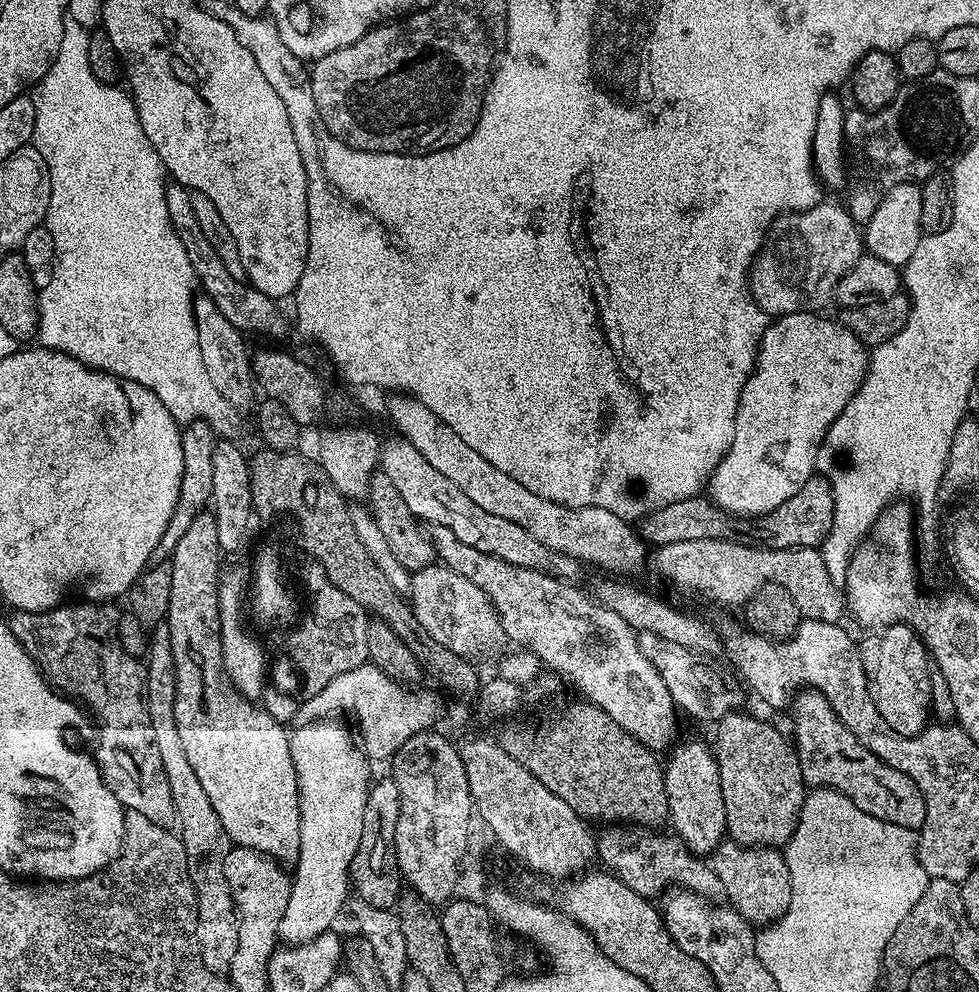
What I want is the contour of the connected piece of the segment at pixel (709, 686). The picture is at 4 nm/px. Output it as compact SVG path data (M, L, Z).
M641 632L638 635L638 646L642 650L642 654L646 654L646 658L650 658L650 666L654 666L654 670L658 670L658 674L662 674L662 682L666 682L666 690L670 690L670 694L672 695L672 700L677 706L677 709L681 713L684 712L688 716L693 716L694 719L696 720L712 720L711 722L719 722L721 718L724 716L729 716L731 712L737 711L741 707L740 704L740 692L738 689L735 688L734 685L732 684L727 684L726 681L724 681L724 676L720 672L715 672L714 669L711 668L710 665L707 664L706 661L707 659L701 658L697 653L691 652L686 648L686 646L678 646L675 644L675 642L670 642L666 638L662 638L659 636L659 634L650 634L649 632Z

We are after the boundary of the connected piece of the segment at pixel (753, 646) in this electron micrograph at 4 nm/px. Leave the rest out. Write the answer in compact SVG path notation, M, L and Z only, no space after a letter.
M750 630L736 633L732 639L727 640L726 650L730 652L730 658L741 676L752 688L753 692L766 704L774 708L785 708L789 705L793 693L800 686L804 676L800 676L800 640L788 637L785 640L771 640L767 636L760 636Z

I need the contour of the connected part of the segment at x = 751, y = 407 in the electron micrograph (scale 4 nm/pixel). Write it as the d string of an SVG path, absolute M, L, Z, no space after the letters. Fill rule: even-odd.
M815 312L775 317L762 334L756 366L740 395L732 445L707 482L706 492L712 503L729 517L755 518L773 512L797 494L814 476L820 444L831 424L862 386L868 362L866 345L835 319L827 320L824 314Z

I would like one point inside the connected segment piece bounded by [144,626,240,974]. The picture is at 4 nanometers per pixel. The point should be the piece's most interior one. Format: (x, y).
(205, 840)

